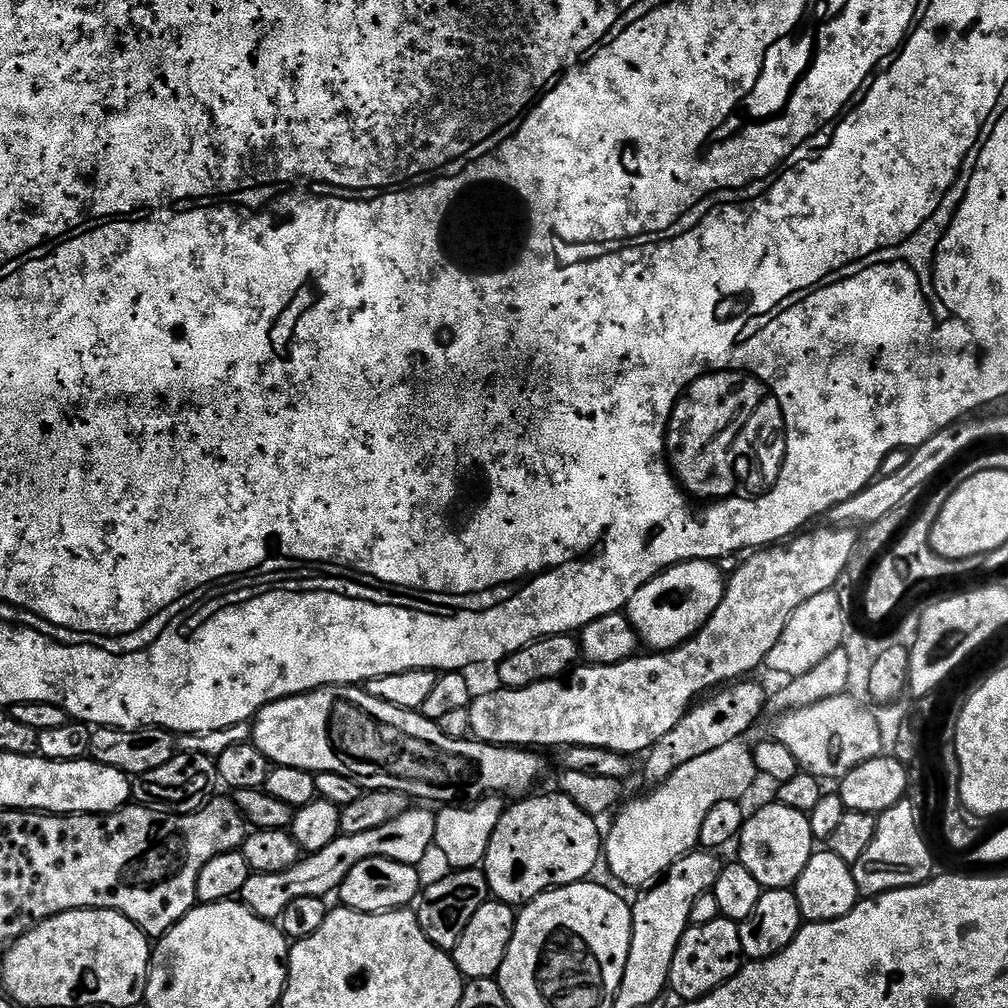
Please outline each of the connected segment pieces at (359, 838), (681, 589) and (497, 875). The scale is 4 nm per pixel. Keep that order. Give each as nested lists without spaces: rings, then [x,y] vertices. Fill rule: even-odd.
[[[409,807],[408,811],[402,813],[398,818],[386,822],[386,826],[378,826],[378,830],[366,830],[366,834],[337,835],[336,839],[332,840],[322,850],[305,855],[297,860],[294,866],[290,866],[281,872],[262,872],[249,875],[246,886],[242,886],[239,899],[254,915],[260,916],[264,920],[276,922],[279,921],[282,910],[286,910],[286,906],[290,906],[290,902],[294,902],[294,898],[306,898],[307,896],[328,898],[331,892],[333,895],[346,878],[346,874],[350,874],[350,870],[354,870],[354,866],[358,866],[358,862],[362,862],[366,858],[386,858],[394,862],[420,866],[420,863],[424,860],[424,855],[428,851],[431,853],[436,843],[436,812],[432,810],[427,812],[424,808],[427,807]]]
[[[688,560],[659,572],[630,598],[626,615],[636,635],[649,644],[649,649],[666,652],[691,640],[722,602],[726,591],[725,573],[720,573],[711,560]]]
[[[536,795],[517,799],[513,808],[512,805],[505,807],[504,816],[490,838],[488,853],[482,865],[482,871],[488,878],[489,893],[504,904],[523,906],[549,888],[579,884],[593,875],[591,872],[595,870],[596,863],[599,865],[602,860],[602,828],[600,832],[599,826],[592,821],[595,819],[589,813],[583,812],[566,795]]]

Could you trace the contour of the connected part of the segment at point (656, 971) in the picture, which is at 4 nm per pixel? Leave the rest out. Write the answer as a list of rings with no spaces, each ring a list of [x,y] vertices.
[[[693,850],[678,862],[671,864],[661,879],[637,895],[641,896],[632,904],[632,941],[630,942],[626,970],[620,983],[621,993],[632,992],[633,998],[644,1006],[650,1006],[665,995],[663,992],[664,988],[666,992],[669,987],[668,975],[670,974],[670,966],[674,962],[674,954],[678,950],[678,942],[682,942],[682,934],[692,924],[694,902],[704,892],[712,892],[715,889],[716,880],[720,876],[722,860],[716,856],[719,855],[708,850]]]

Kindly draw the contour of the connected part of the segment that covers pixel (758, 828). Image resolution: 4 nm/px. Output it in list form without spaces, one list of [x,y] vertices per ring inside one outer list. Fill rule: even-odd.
[[[779,802],[768,804],[745,819],[738,837],[739,844],[738,863],[746,866],[750,874],[754,874],[764,890],[791,889],[802,870],[806,870],[806,862],[810,862],[814,851],[814,837],[807,815],[798,810],[790,810],[790,806]]]

